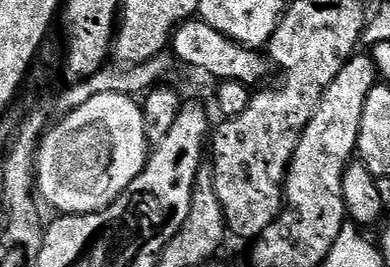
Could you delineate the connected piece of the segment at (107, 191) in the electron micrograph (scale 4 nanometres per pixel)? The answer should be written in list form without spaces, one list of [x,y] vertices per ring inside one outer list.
[[[107,92],[59,118],[36,147],[36,192],[60,214],[81,216],[108,208],[142,174],[150,155],[140,104],[121,92]]]

